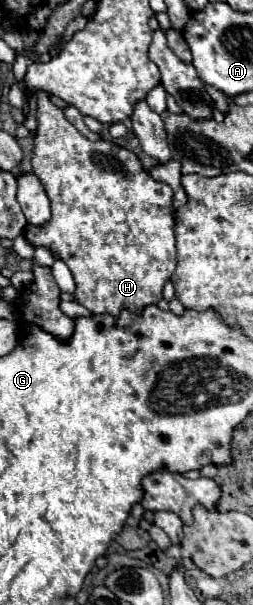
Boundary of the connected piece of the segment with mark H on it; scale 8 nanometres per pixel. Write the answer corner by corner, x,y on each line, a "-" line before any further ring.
33,92
37,96
37,132
35,132
35,140
33,140
33,157
31,160
32,171
39,176
39,180
43,182
43,186
47,194
49,194
50,206
51,206
51,220
43,226
31,226
27,224
25,226
25,232
23,236
29,240
29,244
33,244
35,248
37,246
43,246
43,248
49,248
53,252
53,256
57,260
63,260
73,278
75,278
75,300
79,304
83,304
85,308
89,308
93,314
111,314
111,316
119,316
119,310
127,308
131,312
141,312
147,304
157,304
161,294
163,294
163,286
165,286
165,280
175,272
175,262
177,262
177,250
175,250
175,222
173,222
173,204
171,204
171,196
173,196
173,190
163,184
163,182
155,182
147,170
143,170
141,162
137,160
137,156
117,144
111,144
107,140
99,140
99,142
91,142
87,140
85,136
79,134
79,130
69,124
61,112
61,108
53,106
49,96
45,92

